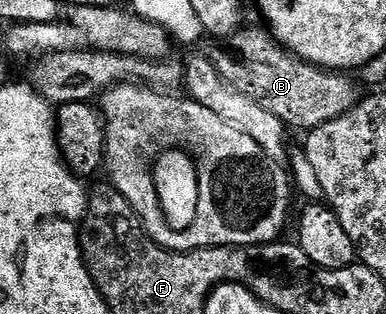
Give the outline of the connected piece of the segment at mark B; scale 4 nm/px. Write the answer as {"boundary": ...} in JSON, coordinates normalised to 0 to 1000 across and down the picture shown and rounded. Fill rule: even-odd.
{"boundary":[[[627,86],[604,108],[604,156],[583,182],[560,185],[565,229],[601,280],[617,283],[640,315],[661,315],[681,354],[723,366],[751,414],[798,417],[904,360],[930,318],[912,242],[860,220],[829,220],[824,207],[775,188],[746,156],[720,140],[694,89],[642,92]]]}

